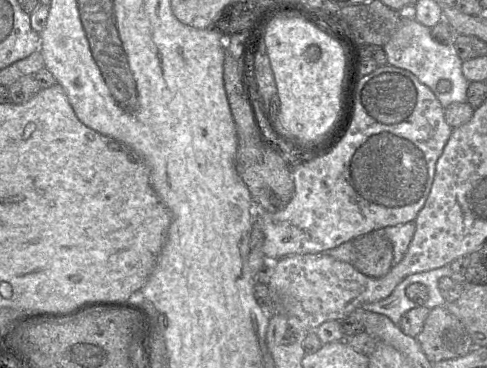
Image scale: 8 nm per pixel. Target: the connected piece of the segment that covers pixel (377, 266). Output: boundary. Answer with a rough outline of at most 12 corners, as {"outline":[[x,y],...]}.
{"outline":[[382,232],[352,241],[352,265],[379,278],[393,266],[393,246]]}

